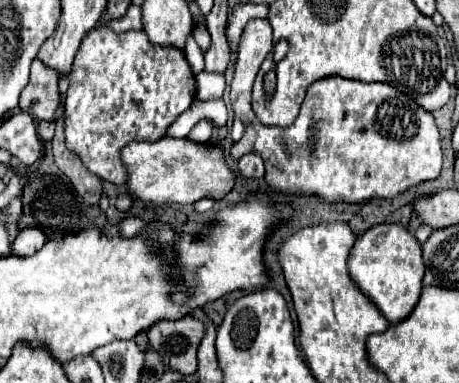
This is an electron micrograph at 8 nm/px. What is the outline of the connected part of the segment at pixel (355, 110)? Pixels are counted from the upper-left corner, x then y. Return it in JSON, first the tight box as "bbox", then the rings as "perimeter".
{"bbox":[230,19,442,203],"perimeter":[[[250,19],[242,31],[230,101],[246,133],[232,145],[232,159],[258,153],[264,157],[270,187],[290,189],[290,193],[314,193],[330,203],[362,203],[372,197],[396,197],[440,175],[442,149],[432,113],[388,83],[326,77],[308,87],[300,115],[290,127],[262,125],[250,105],[252,83],[268,53],[272,53],[276,62],[285,57],[288,42],[280,41],[272,41],[272,27],[266,19]]]}

